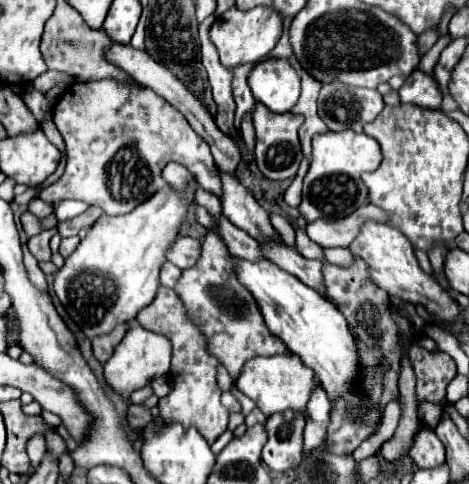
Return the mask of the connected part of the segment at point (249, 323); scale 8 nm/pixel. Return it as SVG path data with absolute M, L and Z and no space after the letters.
M207 231L199 261L193 267L183 271L175 291L185 303L185 309L189 317L193 319L193 323L207 337L211 355L225 365L225 369L229 371L233 379L237 379L247 359L257 355L287 353L287 347L283 345L279 337L275 337L267 329L255 299L247 293L245 287L239 285L235 275L231 273L231 261L227 255L229 251L227 247L223 247L223 241L219 239L219 235Z

